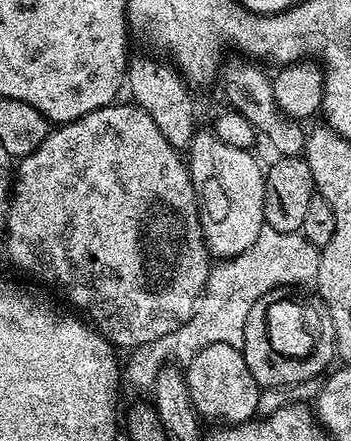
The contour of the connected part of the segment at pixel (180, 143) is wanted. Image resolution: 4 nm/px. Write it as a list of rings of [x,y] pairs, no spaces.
[[[139,57],[135,61],[134,58],[128,64],[125,85],[128,90],[131,88],[130,100],[140,105],[149,115],[149,119],[153,119],[157,127],[161,127],[161,135],[169,139],[173,148],[183,151],[190,146],[197,128],[195,101],[191,98],[192,90],[188,82],[183,80],[183,74],[174,64],[163,61],[154,61],[151,57]]]

